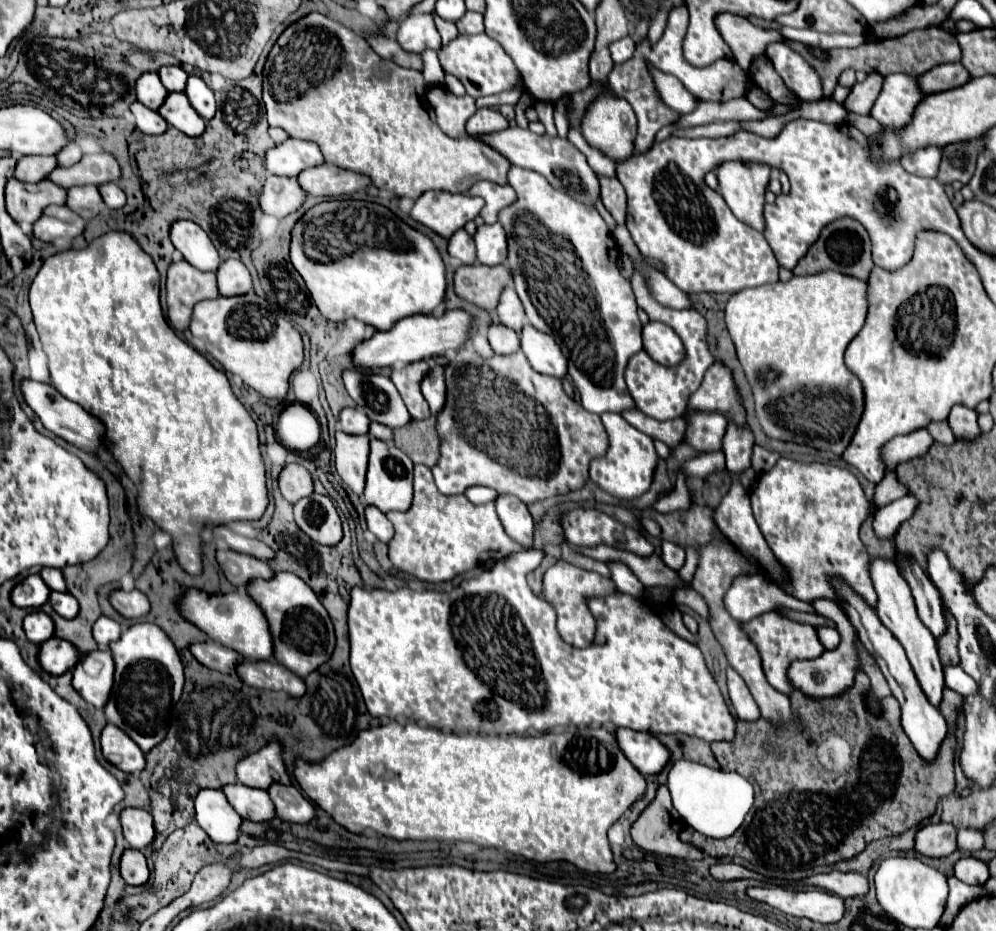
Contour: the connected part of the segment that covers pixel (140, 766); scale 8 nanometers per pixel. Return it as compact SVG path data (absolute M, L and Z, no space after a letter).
M106 724L100 736L100 744L102 744L104 758L116 768L120 768L122 772L138 774L144 770L146 762L142 750L120 728Z

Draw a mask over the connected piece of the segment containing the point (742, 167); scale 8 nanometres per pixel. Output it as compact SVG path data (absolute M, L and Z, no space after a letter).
M722 162L716 168L720 194L730 210L756 230L764 230L764 192L772 168L758 162Z

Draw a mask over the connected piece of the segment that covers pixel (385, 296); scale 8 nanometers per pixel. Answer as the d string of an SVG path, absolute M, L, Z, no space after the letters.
M330 200L310 208L292 230L290 260L306 280L320 312L332 322L358 318L372 324L376 330L388 330L394 322L406 316L420 312L430 314L444 300L446 266L436 244L430 236L408 226L382 204L364 200Z

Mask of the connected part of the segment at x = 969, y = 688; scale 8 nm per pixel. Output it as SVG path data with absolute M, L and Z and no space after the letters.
M946 666L944 678L946 678L946 686L950 686L954 692L962 696L974 696L976 682L966 672L962 672L960 666Z

